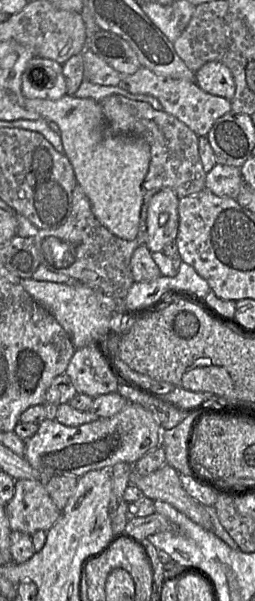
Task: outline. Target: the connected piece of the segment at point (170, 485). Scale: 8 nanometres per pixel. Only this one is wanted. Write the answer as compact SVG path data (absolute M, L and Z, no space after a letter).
M165 463L149 475L140 475L132 467L130 484L137 486L146 498L169 503L207 531L212 531L212 507L206 507L184 489L181 475Z

